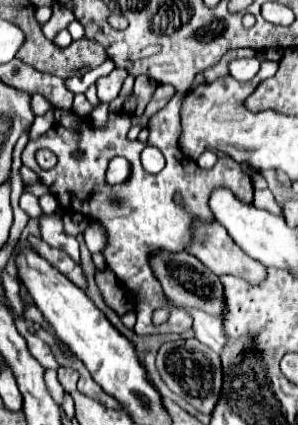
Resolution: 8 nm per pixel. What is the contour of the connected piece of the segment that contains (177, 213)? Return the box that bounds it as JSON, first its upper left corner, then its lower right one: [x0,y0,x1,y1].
[22,93,252,335]

